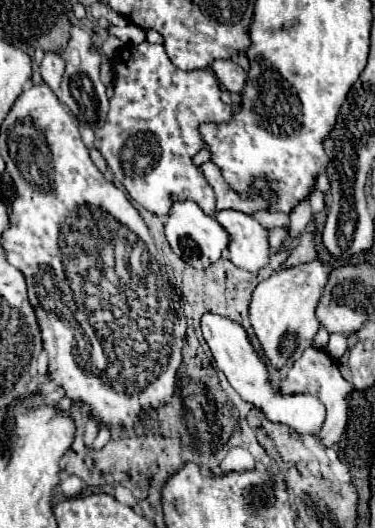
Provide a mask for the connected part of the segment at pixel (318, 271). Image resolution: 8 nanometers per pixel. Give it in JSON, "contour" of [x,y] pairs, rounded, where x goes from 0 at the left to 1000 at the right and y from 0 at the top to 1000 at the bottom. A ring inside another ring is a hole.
{"contour":[[[835,492],[765,511],[739,511],[712,530],[691,534],[675,549],[664,606],[728,697],[749,701],[760,693],[776,693],[808,670],[808,663],[835,652],[835,636],[851,625],[840,576],[851,576],[851,561],[861,557],[861,538],[872,538],[877,515],[883,508],[872,500]]]}

